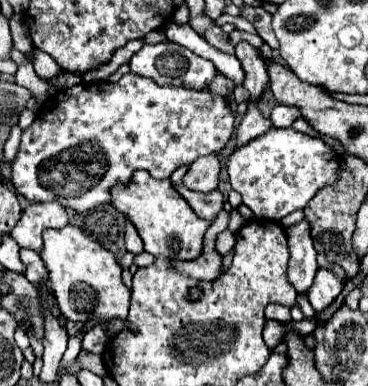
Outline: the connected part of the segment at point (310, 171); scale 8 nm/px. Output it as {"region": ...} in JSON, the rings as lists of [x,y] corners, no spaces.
{"region":[[[293,128],[269,130],[251,142],[235,148],[227,162],[229,182],[235,192],[243,196],[243,204],[251,208],[255,218],[279,222],[307,202],[327,184],[333,184],[339,174],[337,154],[319,138],[311,138]]]}

